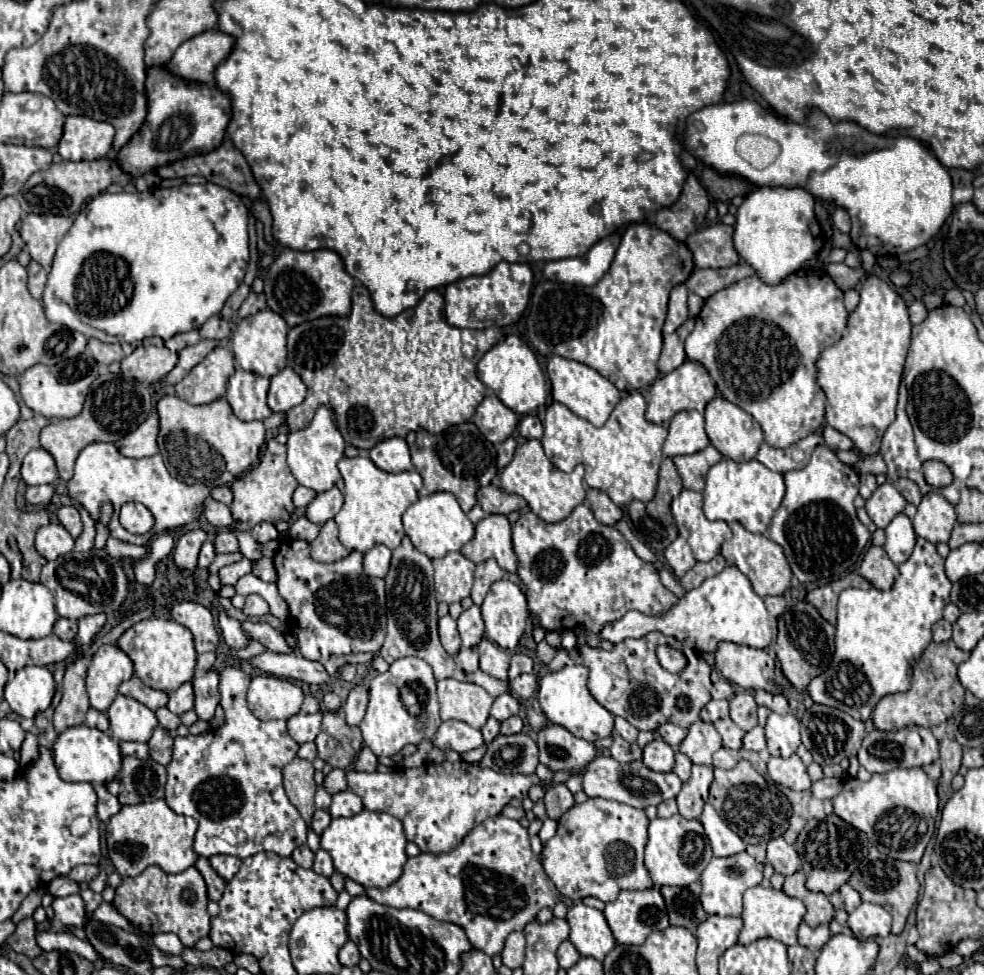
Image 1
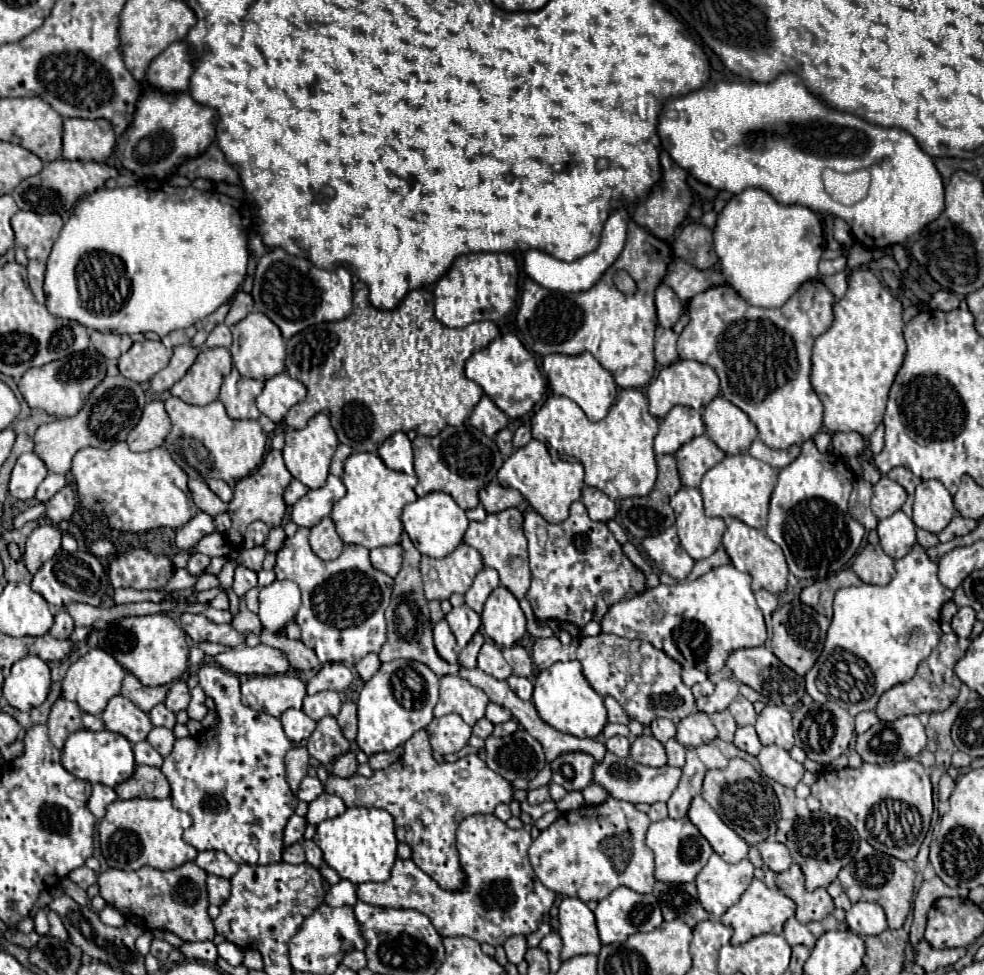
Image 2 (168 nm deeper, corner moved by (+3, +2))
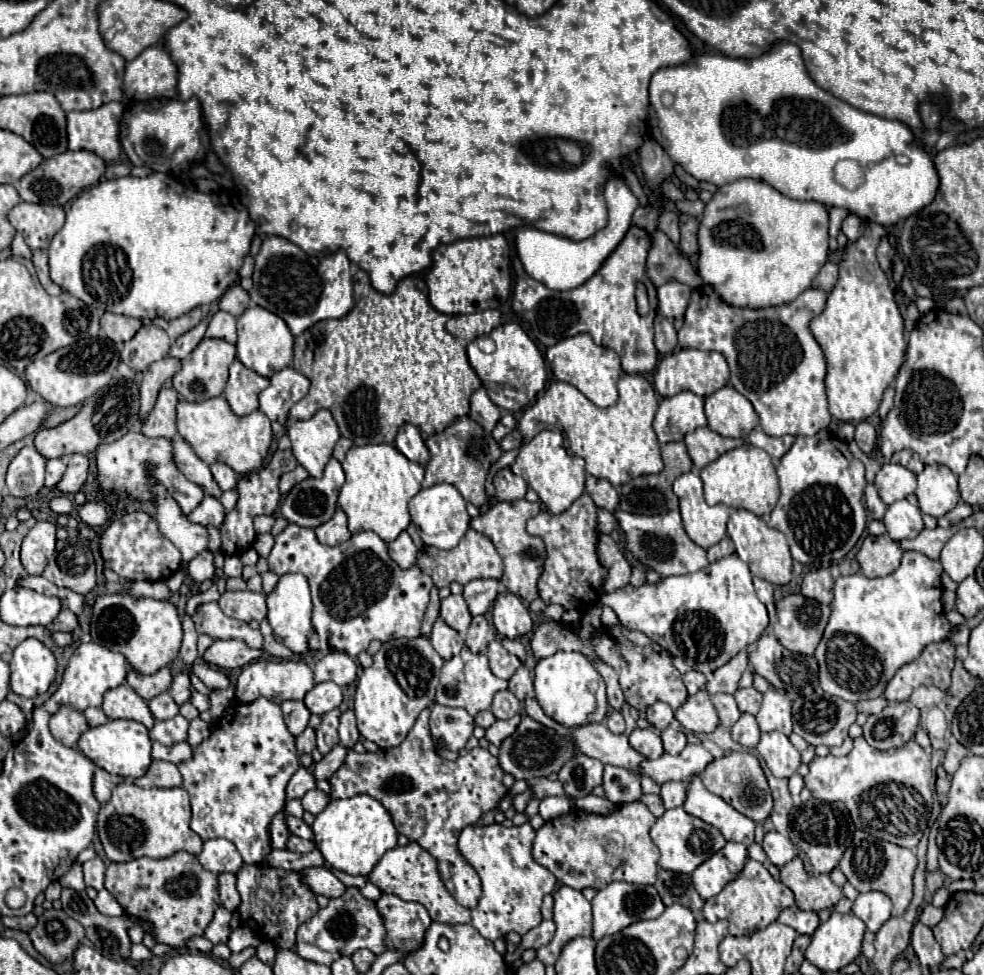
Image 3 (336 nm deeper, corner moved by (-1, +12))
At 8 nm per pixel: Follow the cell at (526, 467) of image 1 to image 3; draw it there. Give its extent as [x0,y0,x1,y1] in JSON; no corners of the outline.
[511,431,585,513]

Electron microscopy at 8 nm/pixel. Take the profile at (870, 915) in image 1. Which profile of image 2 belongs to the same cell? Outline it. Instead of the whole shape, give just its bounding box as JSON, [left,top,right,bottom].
[847,901,887,935]

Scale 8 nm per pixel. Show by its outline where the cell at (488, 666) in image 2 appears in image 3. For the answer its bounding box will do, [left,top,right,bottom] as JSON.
[487,639,521,679]

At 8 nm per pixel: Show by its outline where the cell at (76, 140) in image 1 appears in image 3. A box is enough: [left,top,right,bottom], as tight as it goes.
[67,103,123,163]

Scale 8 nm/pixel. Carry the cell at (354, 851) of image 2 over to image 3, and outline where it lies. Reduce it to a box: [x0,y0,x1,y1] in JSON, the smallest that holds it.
[311,795,397,875]

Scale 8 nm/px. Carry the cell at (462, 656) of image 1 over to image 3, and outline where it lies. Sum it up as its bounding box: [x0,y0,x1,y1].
[467,615,495,653]

